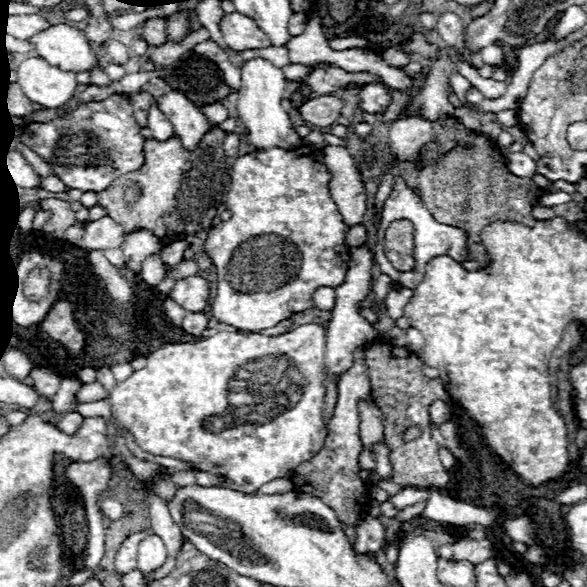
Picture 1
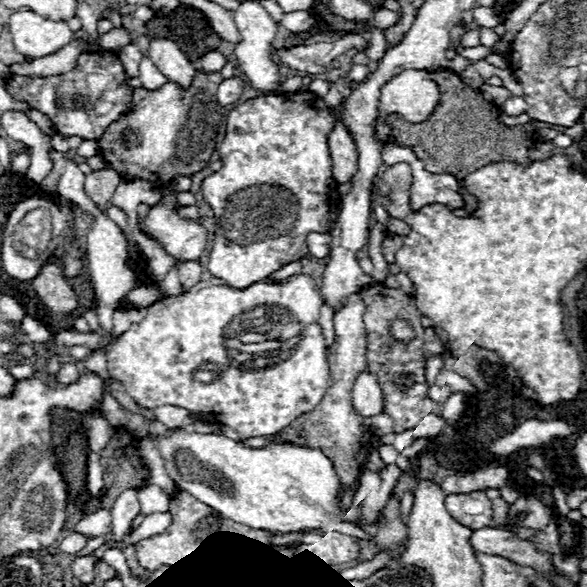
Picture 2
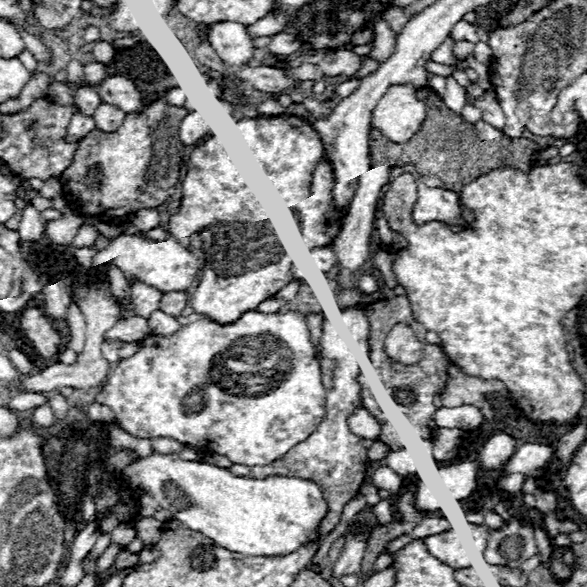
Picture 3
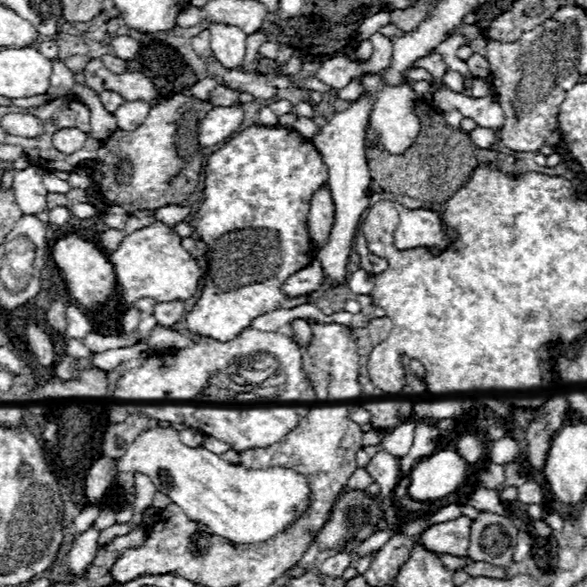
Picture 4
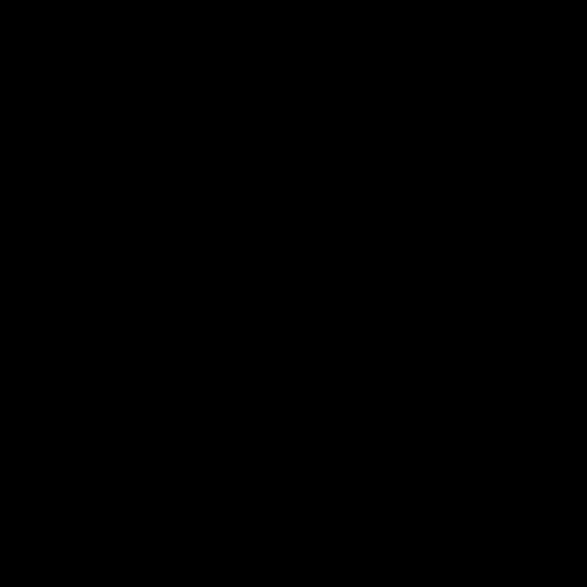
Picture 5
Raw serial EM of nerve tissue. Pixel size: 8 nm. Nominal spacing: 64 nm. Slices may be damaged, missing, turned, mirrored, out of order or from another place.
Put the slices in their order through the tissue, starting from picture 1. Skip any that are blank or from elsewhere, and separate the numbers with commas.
1, 2, 3, 4

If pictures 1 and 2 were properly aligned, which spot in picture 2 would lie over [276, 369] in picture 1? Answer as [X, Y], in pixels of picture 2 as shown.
[272, 319]

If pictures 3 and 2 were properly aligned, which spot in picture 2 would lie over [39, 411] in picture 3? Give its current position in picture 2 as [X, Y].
[48, 377]

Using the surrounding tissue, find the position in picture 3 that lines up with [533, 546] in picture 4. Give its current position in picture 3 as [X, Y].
[548, 552]

